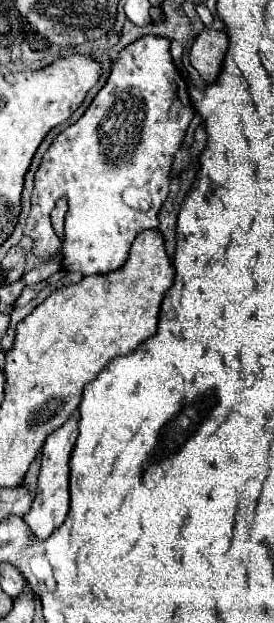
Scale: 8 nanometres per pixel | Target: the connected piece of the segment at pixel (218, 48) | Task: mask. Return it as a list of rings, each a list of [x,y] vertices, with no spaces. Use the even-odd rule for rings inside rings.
[[[204,27],[204,31],[194,39],[190,47],[190,63],[202,75],[202,79],[206,79],[208,83],[216,83],[222,71],[226,49],[228,35],[224,31]]]

